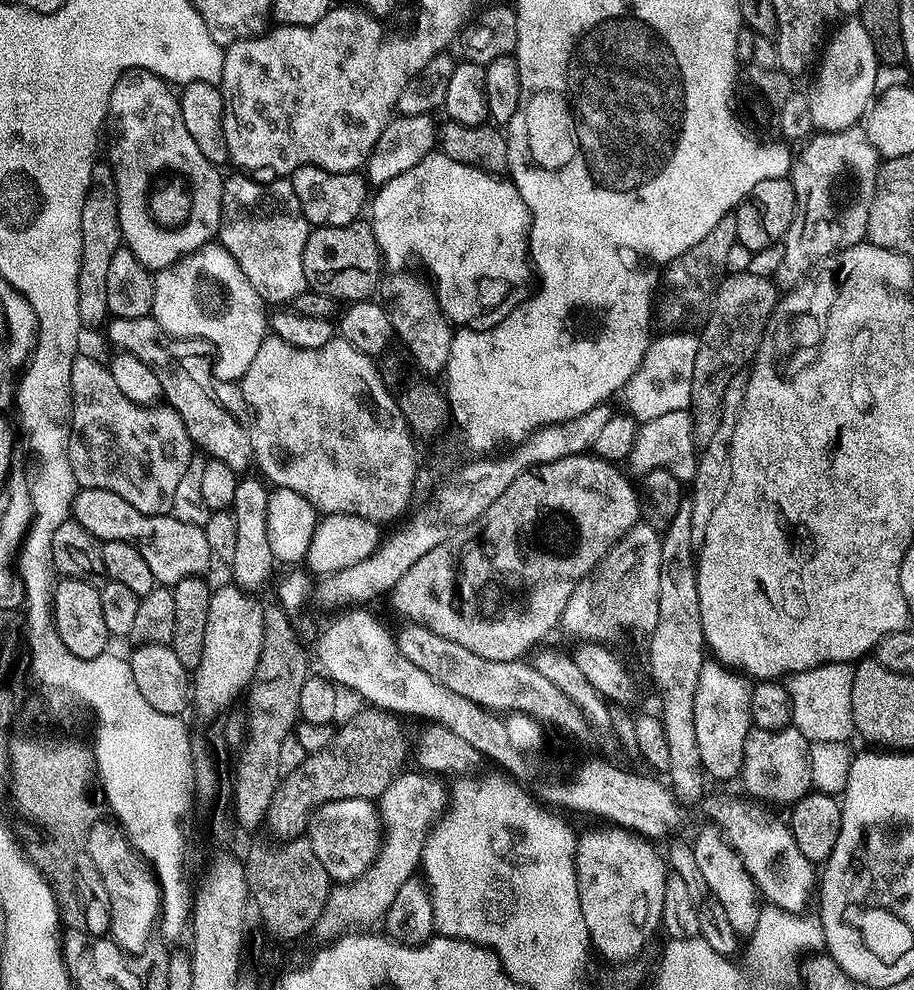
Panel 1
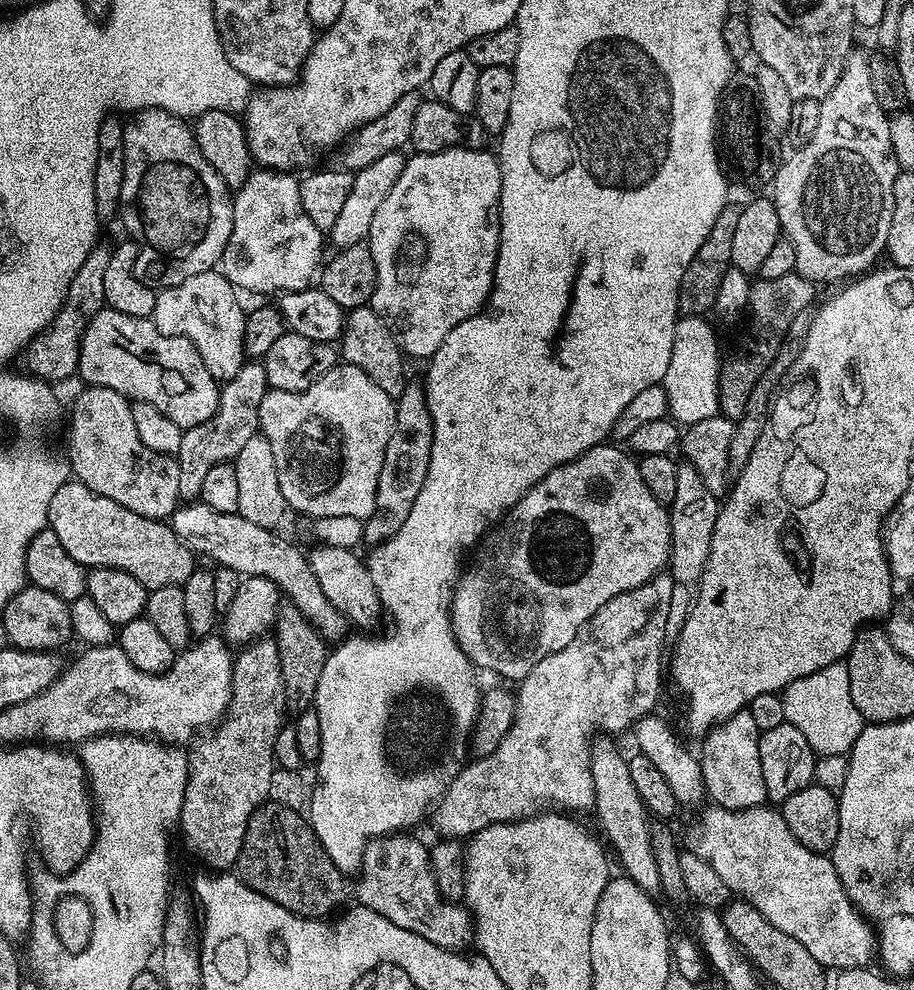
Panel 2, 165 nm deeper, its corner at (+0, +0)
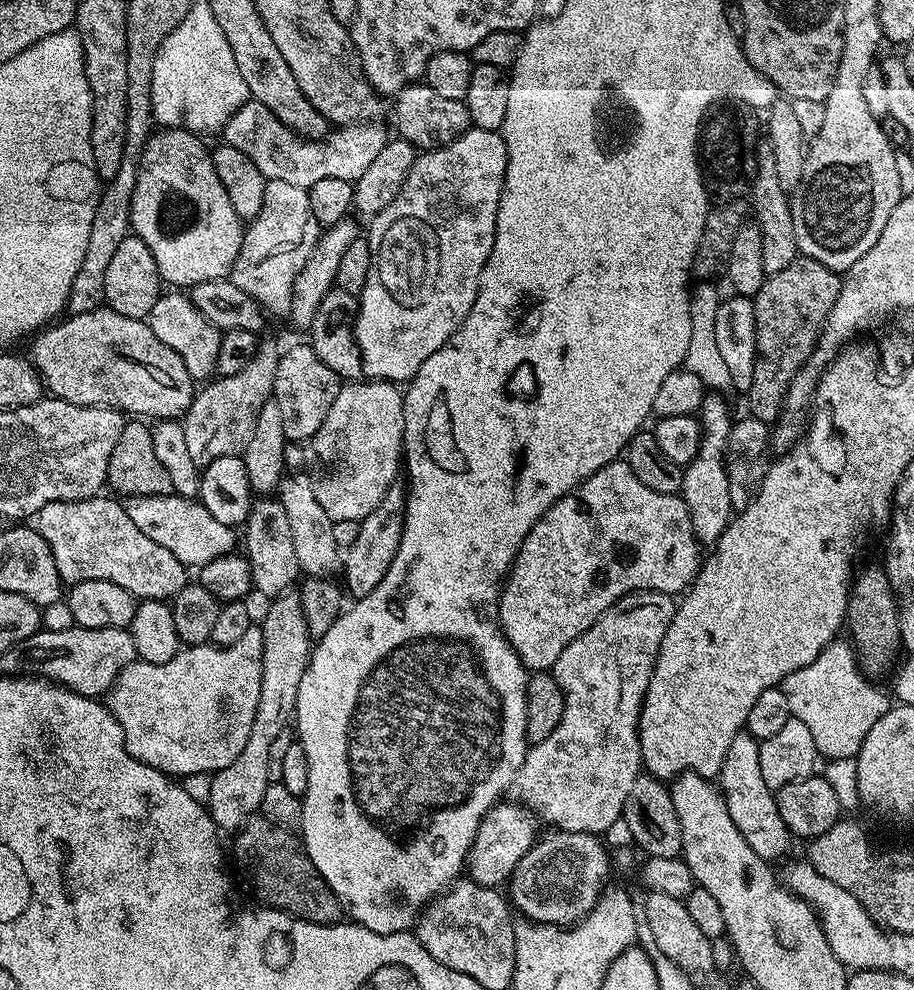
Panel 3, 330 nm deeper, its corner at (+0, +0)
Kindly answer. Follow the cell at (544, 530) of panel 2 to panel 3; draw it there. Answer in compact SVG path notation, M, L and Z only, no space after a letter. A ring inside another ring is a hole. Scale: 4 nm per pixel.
M620 458L611 460L606 466L602 466L602 470L590 474L590 478L583 480L571 494L555 500L544 511L540 520L534 522L534 526L521 542L516 559L513 560L500 589L498 603L494 608L495 615L498 617L498 627L529 673L548 672L554 666L554 662L558 662L558 654L562 654L562 650L566 650L566 646L570 646L570 642L574 642L576 636L581 636L601 614L613 607L617 603L615 600L620 600L631 592L648 592L651 588L657 588L656 592L660 594L673 594L672 592L680 594L691 588L693 580L700 573L702 563L700 551L702 545L696 540L694 530L691 529L690 514L687 513L687 506L682 496L658 494L658 490L650 490L650 486L642 486L642 482L638 482L634 470L630 470L627 462Z

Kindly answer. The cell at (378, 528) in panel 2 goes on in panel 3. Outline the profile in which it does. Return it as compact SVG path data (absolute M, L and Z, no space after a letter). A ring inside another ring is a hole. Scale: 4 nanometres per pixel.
M395 482L389 485L382 502L370 510L370 514L364 520L359 521L360 529L354 542L342 552L342 572L344 568L343 587L352 595L353 601L366 598L382 578L386 578L386 570L390 570L390 562L394 562L394 554L402 540L404 529L404 501L406 488L403 483Z

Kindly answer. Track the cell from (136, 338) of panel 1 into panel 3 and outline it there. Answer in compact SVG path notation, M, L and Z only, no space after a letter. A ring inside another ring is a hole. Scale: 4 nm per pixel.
M107 306L67 318L45 327L35 337L30 353L43 387L49 388L55 399L91 408L115 408L136 418L153 416L156 422L183 417L192 405L192 375L170 346L158 342L145 321L122 318Z

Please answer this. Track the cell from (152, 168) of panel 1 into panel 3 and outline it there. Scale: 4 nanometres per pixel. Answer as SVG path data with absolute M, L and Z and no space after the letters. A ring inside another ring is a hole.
M161 127L153 131L140 155L140 169L130 206L131 231L150 248L161 281L180 290L202 282L225 279L238 258L245 230L238 214L234 214L234 206L230 206L226 186L218 182L212 153L207 147L204 149L200 140L203 139L197 133L187 132L184 128Z

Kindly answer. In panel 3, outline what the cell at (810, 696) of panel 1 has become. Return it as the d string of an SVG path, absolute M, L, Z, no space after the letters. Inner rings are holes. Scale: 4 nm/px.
M840 643L828 644L810 666L794 670L782 685L792 719L810 729L817 753L828 760L858 755L866 734L870 734L870 726L886 715L890 707L887 694L875 688L875 683L860 671L851 643Z

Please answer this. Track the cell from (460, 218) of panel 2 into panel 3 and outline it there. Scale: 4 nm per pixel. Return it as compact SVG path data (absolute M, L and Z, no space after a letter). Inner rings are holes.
M471 127L461 134L457 140L450 142L450 146L436 148L433 152L417 155L412 169L409 170L408 177L402 182L401 189L397 192L397 196L382 211L371 217L372 229L366 233L366 239L370 246L372 272L366 278L366 286L358 294L360 310L356 313L354 325L356 345L360 351L360 361L364 367L365 377L389 382L411 381L416 371L422 366L422 362L426 362L426 358L430 358L430 354L437 352L452 337L454 330L458 330L458 326L462 326L466 314L470 314L470 306L474 306L474 298L478 298L478 286L482 278L482 270L486 266L486 262L490 258L490 250L494 246L498 206L500 205L500 195L504 189L507 161L506 142L500 132Z

